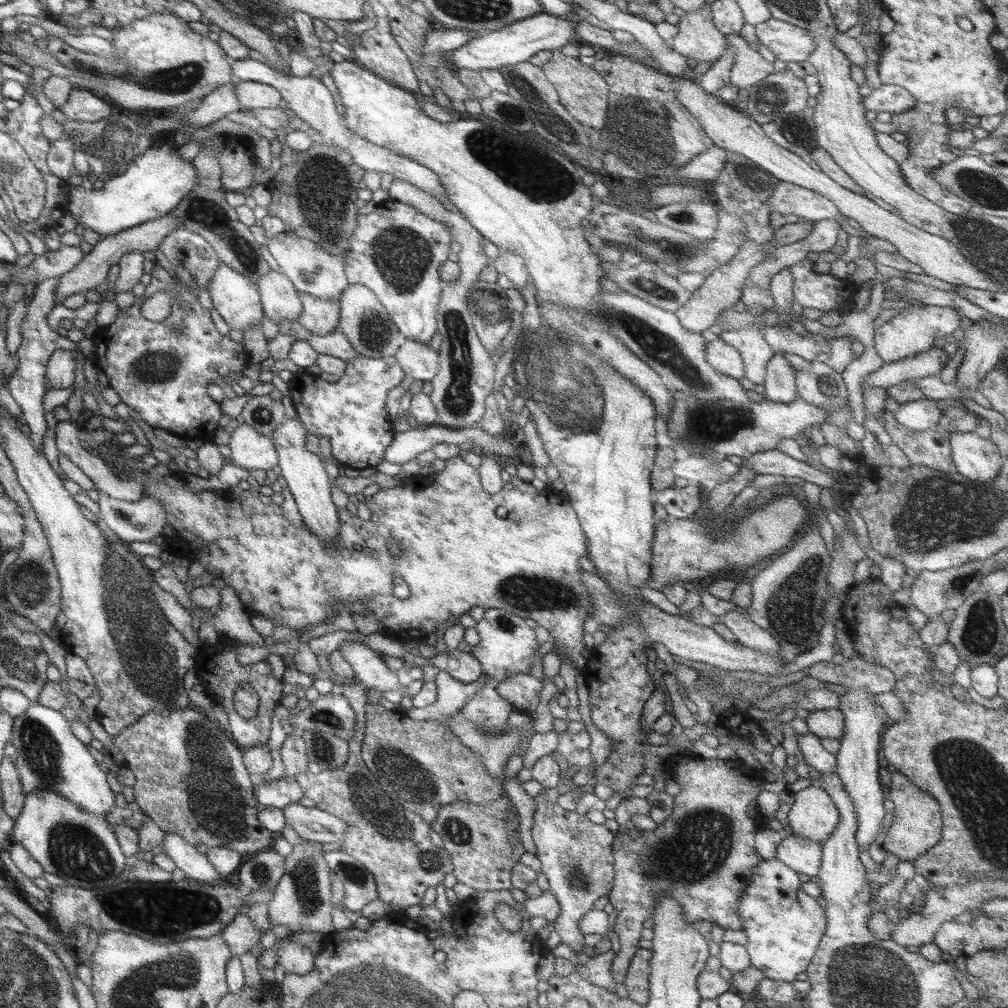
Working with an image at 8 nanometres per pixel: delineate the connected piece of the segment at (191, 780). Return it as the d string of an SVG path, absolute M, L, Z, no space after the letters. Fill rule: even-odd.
M189 706L185 710L171 712L145 712L137 722L115 734L111 738L111 746L123 754L123 768L131 770L135 776L135 784L131 786L135 804L165 834L175 834L193 848L197 844L203 844L207 850L227 848L243 854L243 858L271 850L271 840L275 834L257 822L257 798L249 782L249 772L241 760L241 748L229 736L225 736L225 730L219 730L219 724L213 718L205 716L199 708Z

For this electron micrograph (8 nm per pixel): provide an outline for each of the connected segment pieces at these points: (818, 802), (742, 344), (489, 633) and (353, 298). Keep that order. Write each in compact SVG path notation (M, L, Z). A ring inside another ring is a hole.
M809 786L793 794L793 806L787 812L787 830L803 840L823 844L833 832L839 814L823 788Z
M749 324L747 328L741 330L729 330L721 332L717 338L723 340L725 344L733 346L743 362L743 378L753 382L753 384L763 384L765 374L767 374L767 362L775 356L771 346L761 338L759 328L763 324Z
M485 610L483 618L475 624L475 632L479 636L479 642L469 652L479 660L481 670L495 678L497 682L503 682L509 674L529 674L529 664L535 660L535 634L529 626L525 626L523 618L511 616L501 610Z
M347 284L347 288L341 292L339 300L339 324L337 330L341 330L351 346L357 350L359 356L365 358L385 358L395 356L399 346L407 340L403 334L399 334L387 314L387 310L381 306L377 296L365 288L363 284Z

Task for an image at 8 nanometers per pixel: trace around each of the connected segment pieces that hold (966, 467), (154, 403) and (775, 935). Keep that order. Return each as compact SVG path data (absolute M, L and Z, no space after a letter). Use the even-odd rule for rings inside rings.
M951 432L949 446L957 474L963 478L989 482L999 474L1005 448L995 446L989 438L981 438L977 432Z
M155 262L145 292L135 298L129 308L121 310L105 332L97 332L97 336L93 336L93 364L103 376L107 376L107 386L115 390L119 402L137 412L147 426L193 440L203 438L203 432L211 436L219 428L219 416L223 416L219 404L205 392L209 380L229 376L231 372L243 372L249 366L249 356L243 342L233 342L229 336L221 336L213 328L209 310L201 304L199 308L191 308L189 314L171 308L171 316L163 322L143 318L141 304L145 300L159 292L171 294L175 290L179 290L179 286Z
M777 858L763 860L757 866L753 866L751 876L753 876L751 884L745 888L745 892L739 900L739 916L743 920L743 932L747 938L745 950L747 950L749 962L753 968L761 970L765 978L791 984L799 972L807 970L807 966L817 950L817 944L825 932L825 912L821 912L815 898L801 892L801 882L797 880L797 872L791 870L789 866L785 866Z

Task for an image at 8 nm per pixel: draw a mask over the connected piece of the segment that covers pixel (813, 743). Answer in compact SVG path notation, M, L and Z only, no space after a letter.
M797 734L797 748L799 760L807 766L815 768L821 774L835 772L835 754L827 752L821 746L821 738L815 734Z

